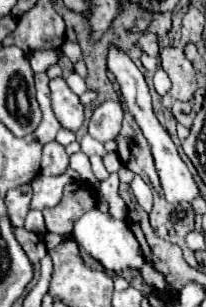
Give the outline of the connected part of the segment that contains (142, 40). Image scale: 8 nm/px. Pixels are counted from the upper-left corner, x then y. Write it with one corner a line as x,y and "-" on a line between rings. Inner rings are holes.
145,33
137,39
137,45
143,53
151,55
151,57
159,57
159,37
155,33

